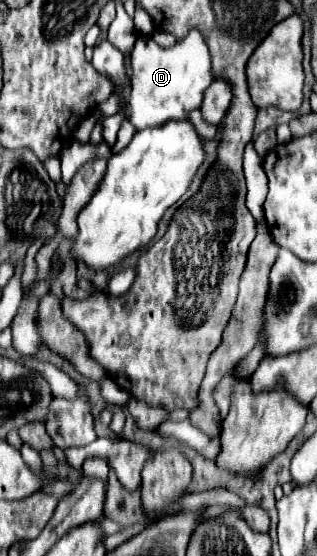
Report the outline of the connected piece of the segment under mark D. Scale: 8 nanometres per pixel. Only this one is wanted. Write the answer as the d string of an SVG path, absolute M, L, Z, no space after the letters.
M191 30L177 46L161 48L149 36L139 36L131 52L133 86L129 92L129 120L137 130L163 126L169 120L185 120L203 102L203 92L213 82L211 54L199 30Z

